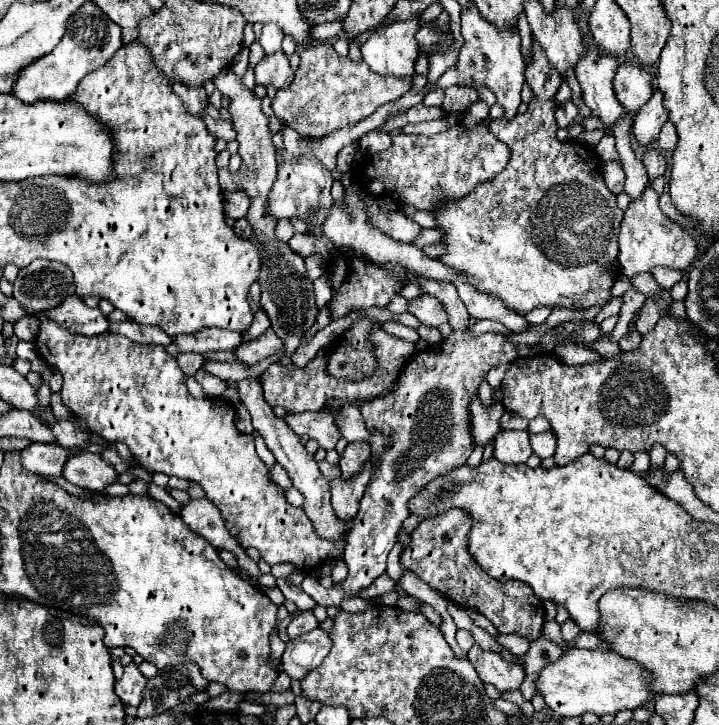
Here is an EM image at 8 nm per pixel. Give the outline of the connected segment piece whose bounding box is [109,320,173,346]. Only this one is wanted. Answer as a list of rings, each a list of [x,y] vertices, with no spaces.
[[[125,320],[125,322],[119,322],[119,324],[111,324],[109,332],[127,336],[129,340],[133,340],[133,342],[137,342],[137,344],[159,344],[159,346],[169,346],[169,344],[173,344],[173,340],[171,340],[161,328],[137,324],[137,322],[133,322],[133,320]]]

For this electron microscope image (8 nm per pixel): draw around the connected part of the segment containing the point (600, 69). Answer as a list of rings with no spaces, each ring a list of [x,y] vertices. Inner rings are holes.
[[[589,46],[581,56],[581,62],[575,66],[585,104],[591,108],[593,116],[599,116],[605,122],[609,130],[617,118],[627,114],[613,92],[613,76],[617,68],[617,58],[601,52],[597,46]]]

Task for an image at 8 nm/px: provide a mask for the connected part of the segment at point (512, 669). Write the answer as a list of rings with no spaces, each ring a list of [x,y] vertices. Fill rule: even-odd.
[[[473,646],[467,654],[469,662],[477,670],[479,678],[485,684],[493,684],[499,692],[517,690],[525,678],[525,670],[517,662],[507,662],[499,654],[483,650],[481,646]]]

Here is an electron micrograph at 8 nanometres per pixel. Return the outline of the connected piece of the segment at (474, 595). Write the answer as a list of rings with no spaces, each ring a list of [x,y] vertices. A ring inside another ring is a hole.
[[[449,510],[435,518],[423,520],[413,532],[411,542],[401,554],[401,564],[405,570],[411,570],[417,578],[427,582],[443,598],[449,598],[461,608],[471,608],[483,614],[501,634],[521,634],[529,640],[541,636],[545,622],[543,602],[533,594],[533,590],[519,582],[499,582],[491,578],[481,566],[473,560],[467,550],[467,536],[471,530],[471,518],[463,510]]]

